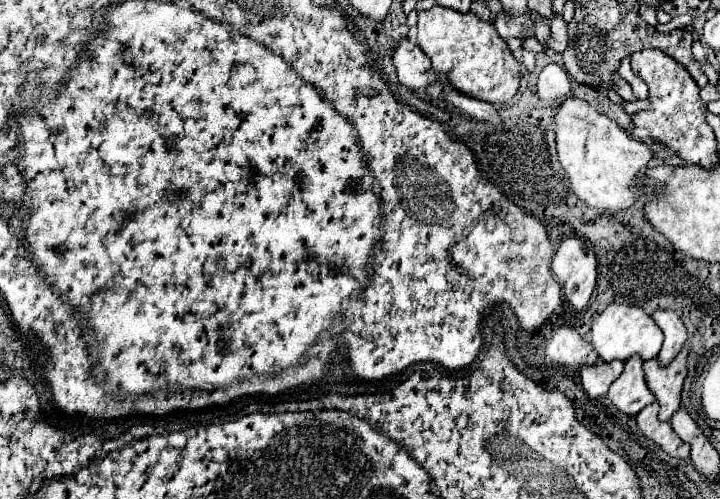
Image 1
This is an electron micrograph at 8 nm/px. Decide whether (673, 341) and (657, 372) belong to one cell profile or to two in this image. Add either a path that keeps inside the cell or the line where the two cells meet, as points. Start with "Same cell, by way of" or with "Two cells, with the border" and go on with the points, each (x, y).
Two cells, with the border (658, 357), (661, 363), (668, 365), (677, 356), (677, 353), (679, 353), (679, 351), (682, 349), (682, 346), (686, 343), (686, 340), (688, 340)

